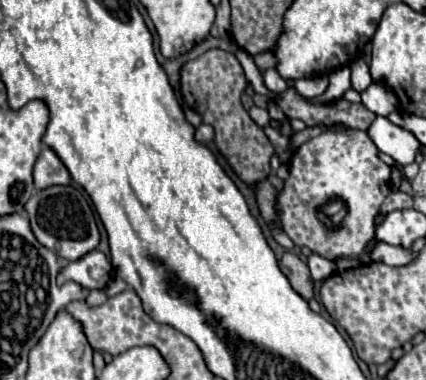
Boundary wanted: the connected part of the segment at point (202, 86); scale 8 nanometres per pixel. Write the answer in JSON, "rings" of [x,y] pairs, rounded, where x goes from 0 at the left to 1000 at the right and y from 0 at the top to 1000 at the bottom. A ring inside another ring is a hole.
{"rings":[[[512,126],[484,132],[474,147],[437,163],[423,184],[423,242],[432,268],[474,305],[479,326],[502,337],[502,379],[512,400],[535,421],[545,447],[563,474],[596,495],[610,474],[638,458],[634,416],[643,389],[620,353],[620,337],[606,332],[563,268],[563,247],[577,232],[577,200],[545,137]]]}

